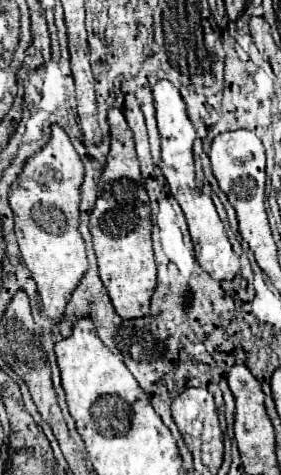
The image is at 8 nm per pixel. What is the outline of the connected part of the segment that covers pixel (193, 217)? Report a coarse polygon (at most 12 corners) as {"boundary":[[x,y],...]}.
{"boundary":[[169,81],[153,87],[161,171],[199,265],[239,271],[215,205],[195,185],[195,129]]}

